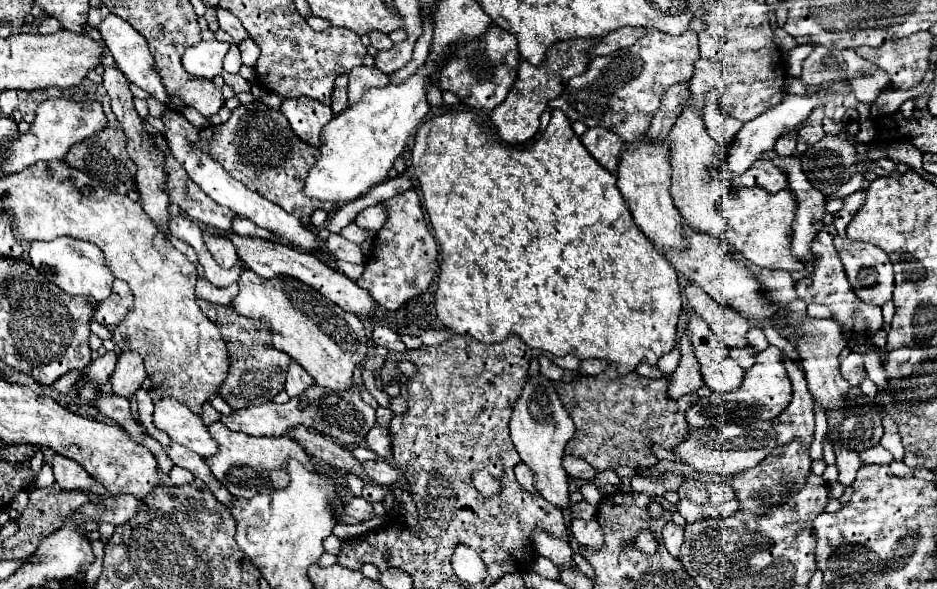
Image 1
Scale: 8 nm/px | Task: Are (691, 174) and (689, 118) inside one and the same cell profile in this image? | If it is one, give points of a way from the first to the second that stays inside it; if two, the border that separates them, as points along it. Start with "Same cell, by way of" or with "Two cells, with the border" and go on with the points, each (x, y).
Same cell, by way of (691, 152)

